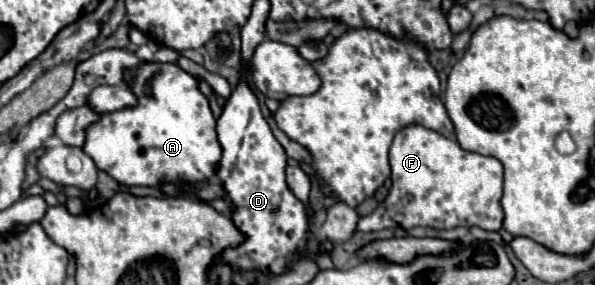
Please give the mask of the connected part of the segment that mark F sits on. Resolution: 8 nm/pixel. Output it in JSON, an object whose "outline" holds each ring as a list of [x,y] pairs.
{"outline":[[[407,126],[395,136],[389,162],[393,180],[389,196],[371,216],[358,221],[357,232],[374,232],[395,226],[405,230],[415,226],[435,230],[451,230],[457,226],[479,226],[491,232],[501,230],[503,210],[499,200],[503,190],[503,166],[497,158],[467,152],[455,140],[449,140],[435,130]]]}

